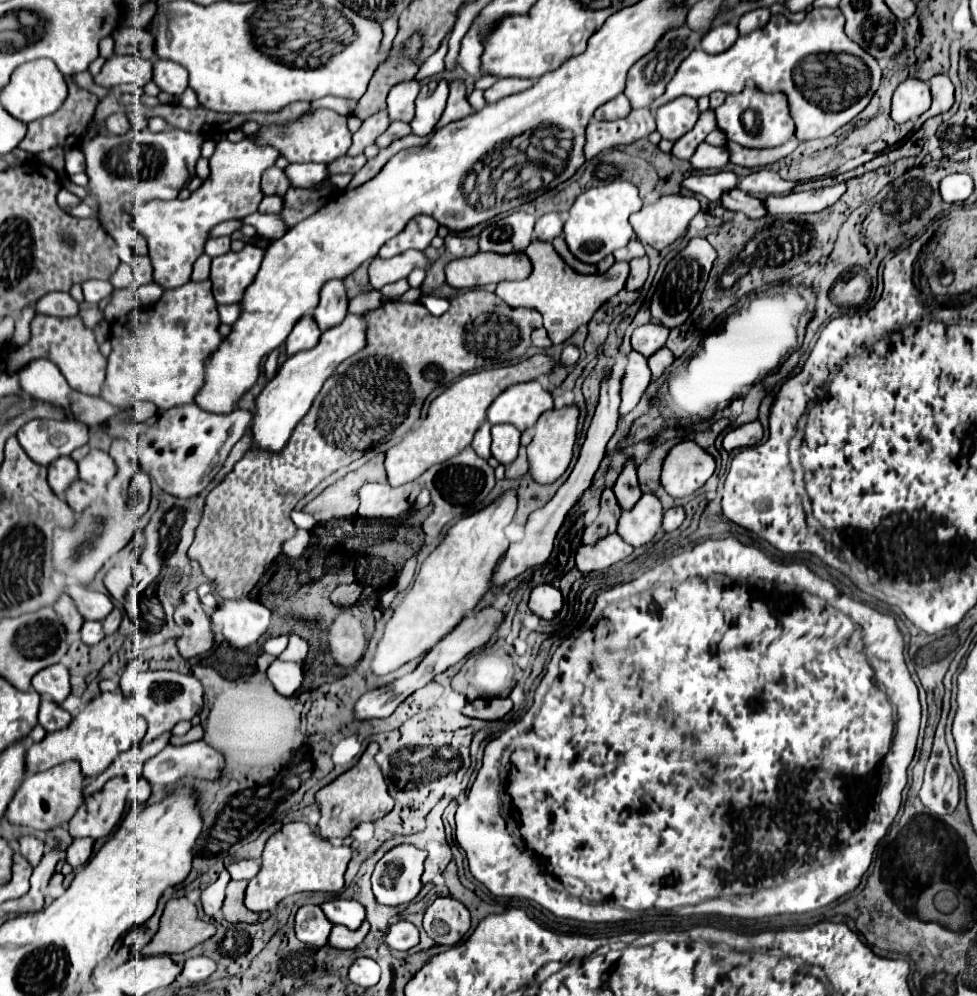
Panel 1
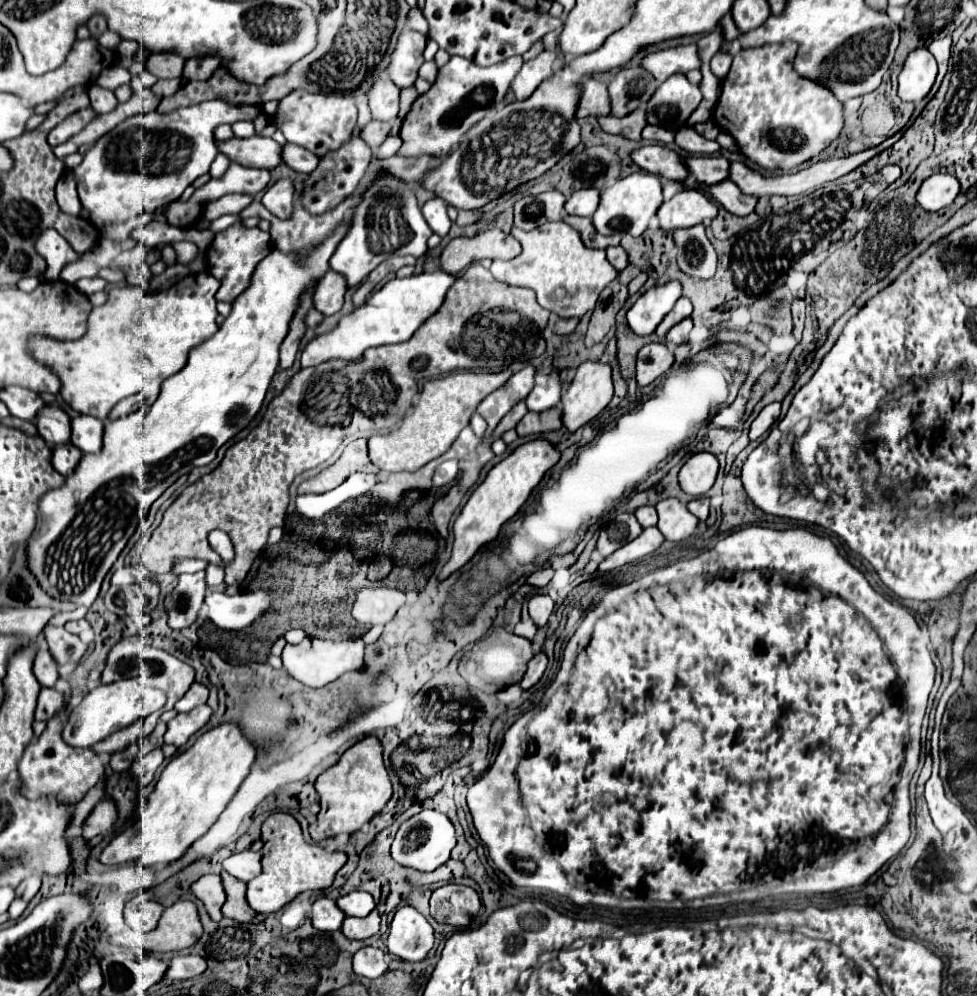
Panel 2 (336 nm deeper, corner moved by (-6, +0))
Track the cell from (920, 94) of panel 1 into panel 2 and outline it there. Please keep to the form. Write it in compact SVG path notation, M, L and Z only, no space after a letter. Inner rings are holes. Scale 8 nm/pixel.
M926 48L910 52L898 76L900 82L898 96L904 102L914 102L914 104L922 102L930 92L930 88L934 86L936 74L938 74L936 60Z

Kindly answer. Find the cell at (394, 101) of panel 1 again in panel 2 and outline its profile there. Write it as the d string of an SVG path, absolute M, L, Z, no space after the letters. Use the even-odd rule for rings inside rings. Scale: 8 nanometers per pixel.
M406 30L398 38L390 62L390 78L398 88L414 86L418 78L418 70L424 64L424 56L422 56L424 48L426 48L426 38L414 30Z

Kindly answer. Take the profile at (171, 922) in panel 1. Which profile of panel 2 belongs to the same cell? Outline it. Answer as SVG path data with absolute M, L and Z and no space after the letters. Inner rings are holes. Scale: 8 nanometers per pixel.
M178 900L164 910L158 928L146 936L146 950L150 952L174 952L196 944L202 936L202 924L196 904L190 900Z

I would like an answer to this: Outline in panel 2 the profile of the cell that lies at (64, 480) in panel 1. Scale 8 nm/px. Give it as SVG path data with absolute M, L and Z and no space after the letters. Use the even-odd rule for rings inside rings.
M46 406L46 410L38 414L36 428L48 446L62 446L70 442L70 434L72 434L70 418L62 408Z

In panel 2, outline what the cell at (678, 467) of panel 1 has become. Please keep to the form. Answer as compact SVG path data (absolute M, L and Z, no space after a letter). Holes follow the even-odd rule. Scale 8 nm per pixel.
M698 452L686 460L686 464L680 468L678 480L680 488L686 494L692 496L702 496L706 494L718 474L718 460L710 452Z

